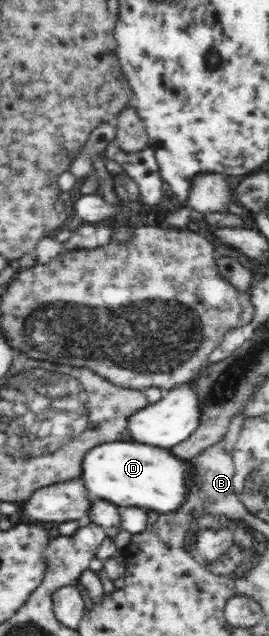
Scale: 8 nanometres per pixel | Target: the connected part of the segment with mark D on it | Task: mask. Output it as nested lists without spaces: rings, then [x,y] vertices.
[[[115,440],[91,449],[82,459],[80,477],[97,499],[119,507],[139,507],[160,515],[177,513],[190,494],[195,467],[189,460],[171,455],[167,449],[143,447],[143,443]]]

